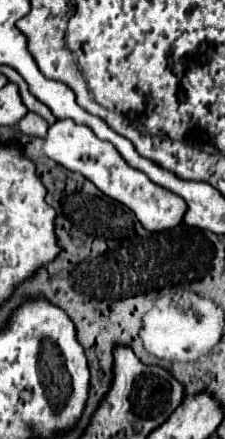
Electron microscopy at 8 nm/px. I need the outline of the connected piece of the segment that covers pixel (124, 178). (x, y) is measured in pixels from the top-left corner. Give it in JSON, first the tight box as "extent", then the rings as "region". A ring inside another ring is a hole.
{"extent":[44,119,188,231],"region":[[[60,119],[54,125],[50,125],[48,135],[44,139],[44,153],[54,159],[56,163],[64,165],[68,171],[78,171],[86,179],[90,179],[106,197],[112,197],[132,209],[138,217],[138,221],[148,231],[166,231],[174,229],[182,223],[184,213],[188,211],[186,201],[168,189],[152,183],[142,171],[132,169],[120,153],[108,143],[98,139],[90,127],[78,125],[72,119]]]}

